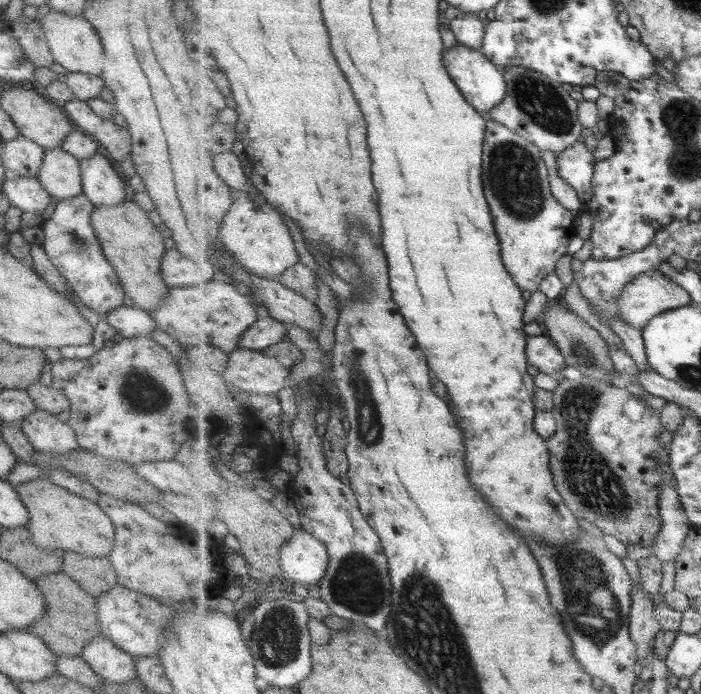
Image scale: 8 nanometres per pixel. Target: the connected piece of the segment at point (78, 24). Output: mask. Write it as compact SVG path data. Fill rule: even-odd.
M51 9L45 16L41 16L38 22L54 62L60 64L65 72L100 76L104 60L103 47L101 47L101 41L95 29L89 25L89 22L86 22L82 16L69 16Z

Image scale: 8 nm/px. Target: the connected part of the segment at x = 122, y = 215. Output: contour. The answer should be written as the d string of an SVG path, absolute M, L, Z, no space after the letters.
M123 199L113 206L94 206L89 215L89 224L99 241L103 257L119 277L124 294L134 306L152 311L168 295L170 287L160 277L161 258L166 252L163 237L147 213L134 201Z

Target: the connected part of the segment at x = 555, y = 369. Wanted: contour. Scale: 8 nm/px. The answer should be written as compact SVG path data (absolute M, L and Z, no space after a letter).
M543 333L538 336L528 336L528 363L536 366L539 371L557 377L560 382L565 379L563 370L567 366L563 353L557 345Z

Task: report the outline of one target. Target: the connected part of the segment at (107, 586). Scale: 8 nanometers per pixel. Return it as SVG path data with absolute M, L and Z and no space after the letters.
M71 551L61 553L59 572L75 580L93 598L101 596L117 584L115 571L105 556L88 557Z

